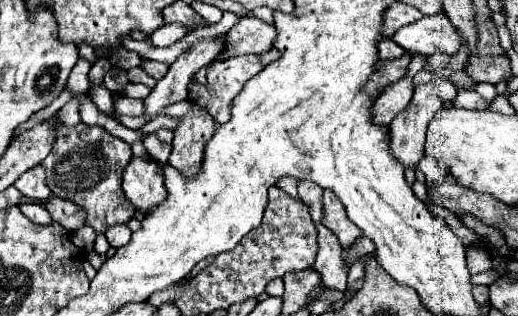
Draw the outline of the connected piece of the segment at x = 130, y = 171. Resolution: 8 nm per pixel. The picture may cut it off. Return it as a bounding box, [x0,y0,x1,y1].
[122,155,166,215]

